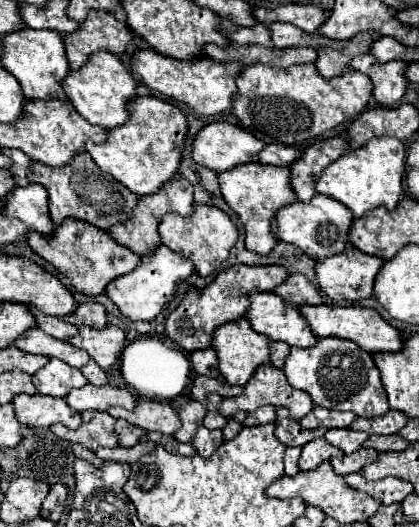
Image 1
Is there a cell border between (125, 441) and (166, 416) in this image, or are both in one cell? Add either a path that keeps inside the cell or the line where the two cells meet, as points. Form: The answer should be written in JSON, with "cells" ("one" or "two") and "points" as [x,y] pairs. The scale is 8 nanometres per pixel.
{"cells":"two","points":[[117,420],[126,420],[128,421],[128,423],[131,423],[132,425],[139,427],[140,429],[144,429],[144,431],[147,432]]}

